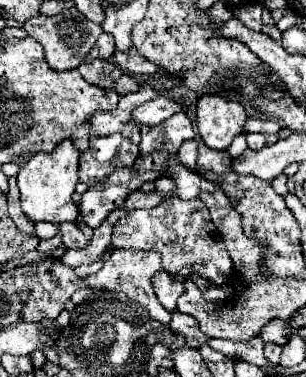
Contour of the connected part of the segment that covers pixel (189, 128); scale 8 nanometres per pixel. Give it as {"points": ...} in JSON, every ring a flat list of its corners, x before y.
{"points":[[177,113,165,119,161,125,141,125,141,153,151,153,155,149,177,151,179,145,187,139,193,139,193,125,185,113]]}

